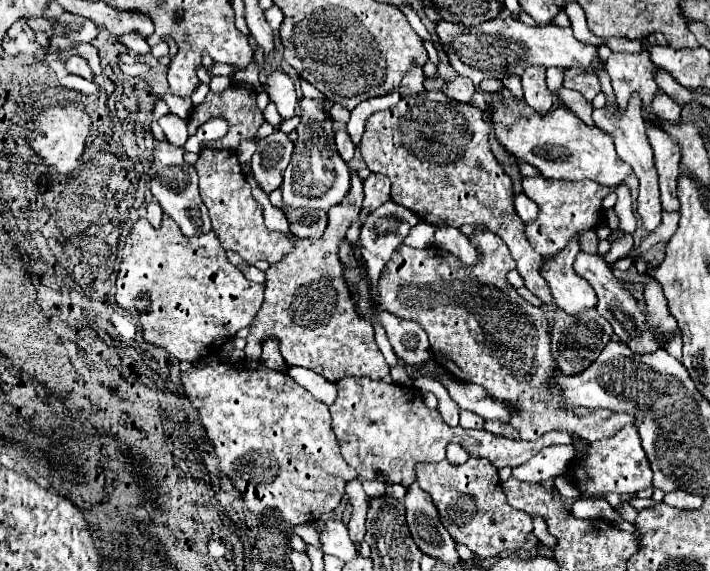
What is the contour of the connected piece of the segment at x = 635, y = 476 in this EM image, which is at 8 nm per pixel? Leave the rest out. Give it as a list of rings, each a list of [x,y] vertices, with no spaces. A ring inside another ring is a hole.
[[[626,425],[614,437],[600,439],[590,445],[590,453],[582,461],[572,463],[574,483],[584,491],[584,497],[598,497],[602,493],[636,493],[650,487],[652,469],[646,453],[640,445],[640,435],[636,425]]]

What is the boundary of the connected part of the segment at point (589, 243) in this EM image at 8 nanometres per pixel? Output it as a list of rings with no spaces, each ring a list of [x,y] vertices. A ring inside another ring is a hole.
[[[526,177],[522,179],[522,189],[538,205],[538,217],[534,223],[524,223],[524,227],[528,241],[542,257],[556,255],[572,237],[578,237],[580,251],[592,255],[598,253],[598,237],[594,229],[600,215],[604,213],[602,199],[612,191],[610,187],[602,187],[594,181],[556,181],[544,177]]]

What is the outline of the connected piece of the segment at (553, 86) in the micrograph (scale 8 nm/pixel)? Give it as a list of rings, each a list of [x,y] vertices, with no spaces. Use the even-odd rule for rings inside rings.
[[[550,67],[546,69],[546,83],[552,95],[557,96],[557,89],[563,85],[563,68]]]

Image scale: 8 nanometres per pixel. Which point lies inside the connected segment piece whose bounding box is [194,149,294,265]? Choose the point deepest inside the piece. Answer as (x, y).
(237, 220)

